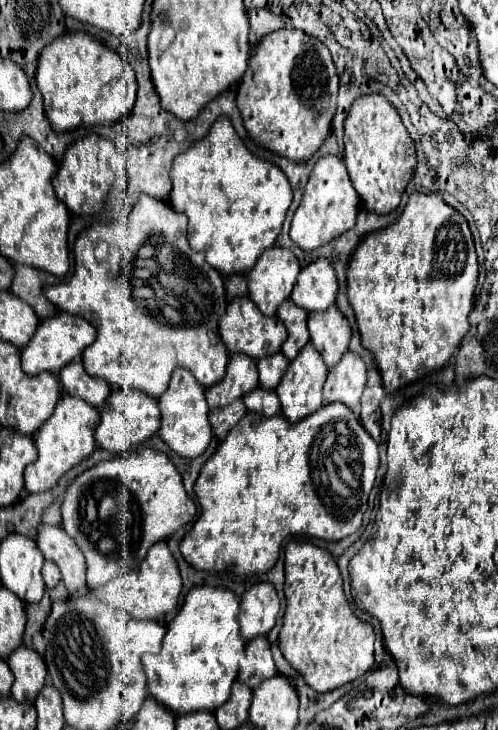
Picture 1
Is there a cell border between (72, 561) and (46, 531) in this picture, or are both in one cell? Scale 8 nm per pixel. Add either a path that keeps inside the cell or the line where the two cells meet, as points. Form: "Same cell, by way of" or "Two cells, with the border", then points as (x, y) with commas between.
Same cell, by way of (72, 553)

